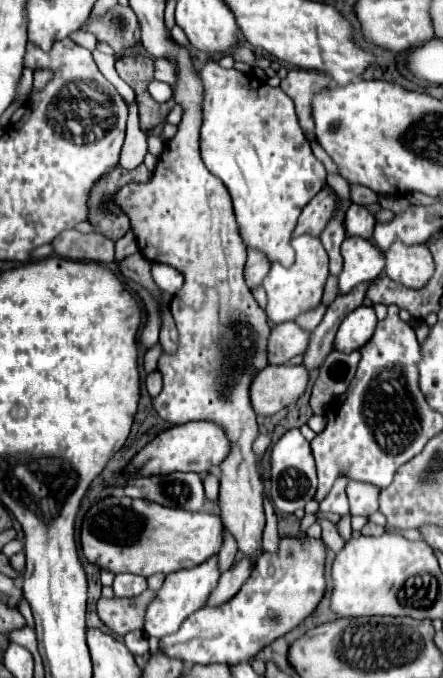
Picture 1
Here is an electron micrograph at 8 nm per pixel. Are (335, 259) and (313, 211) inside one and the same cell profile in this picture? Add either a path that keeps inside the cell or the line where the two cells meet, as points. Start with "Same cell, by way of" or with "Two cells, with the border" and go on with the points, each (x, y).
Two cells, with the border (319, 237), (321, 231), (324, 230), (326, 224), (328, 224), (329, 219), (332, 218), (332, 216), (336, 213), (337, 197)

